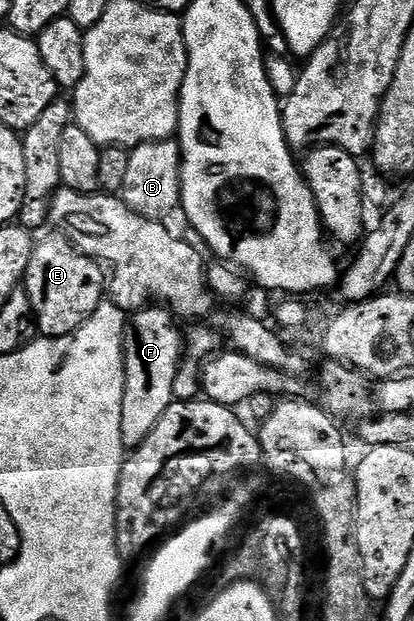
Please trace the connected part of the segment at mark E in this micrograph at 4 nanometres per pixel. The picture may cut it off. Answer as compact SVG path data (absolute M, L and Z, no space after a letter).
M65 234L62 235L46 235L35 242L24 280L37 330L46 337L71 335L80 329L80 325L84 325L84 321L88 321L88 317L92 317L104 302L104 292L108 287L103 264L82 254Z

